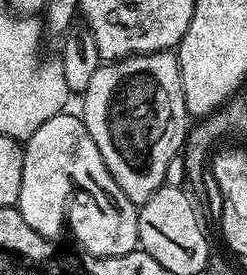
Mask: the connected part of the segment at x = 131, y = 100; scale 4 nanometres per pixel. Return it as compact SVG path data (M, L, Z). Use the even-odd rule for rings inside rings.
M163 50L153 54L131 54L129 58L101 64L90 79L90 88L84 90L82 101L86 132L90 132L94 144L98 144L98 152L102 152L102 160L106 160L106 168L110 168L110 176L114 176L118 188L126 192L131 202L143 204L150 200L156 189L165 185L166 168L170 160L183 151L190 127L180 65L175 53Z

